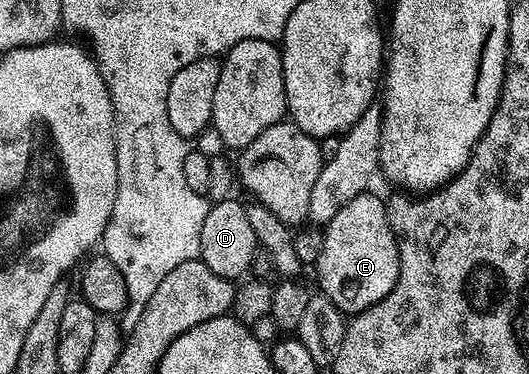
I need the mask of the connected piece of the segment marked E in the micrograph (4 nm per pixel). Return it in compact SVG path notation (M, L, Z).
M373 192L355 196L351 204L343 204L339 212L324 227L323 252L315 267L320 293L327 295L346 316L352 316L379 304L399 280L399 248L385 215L385 202L377 199Z

